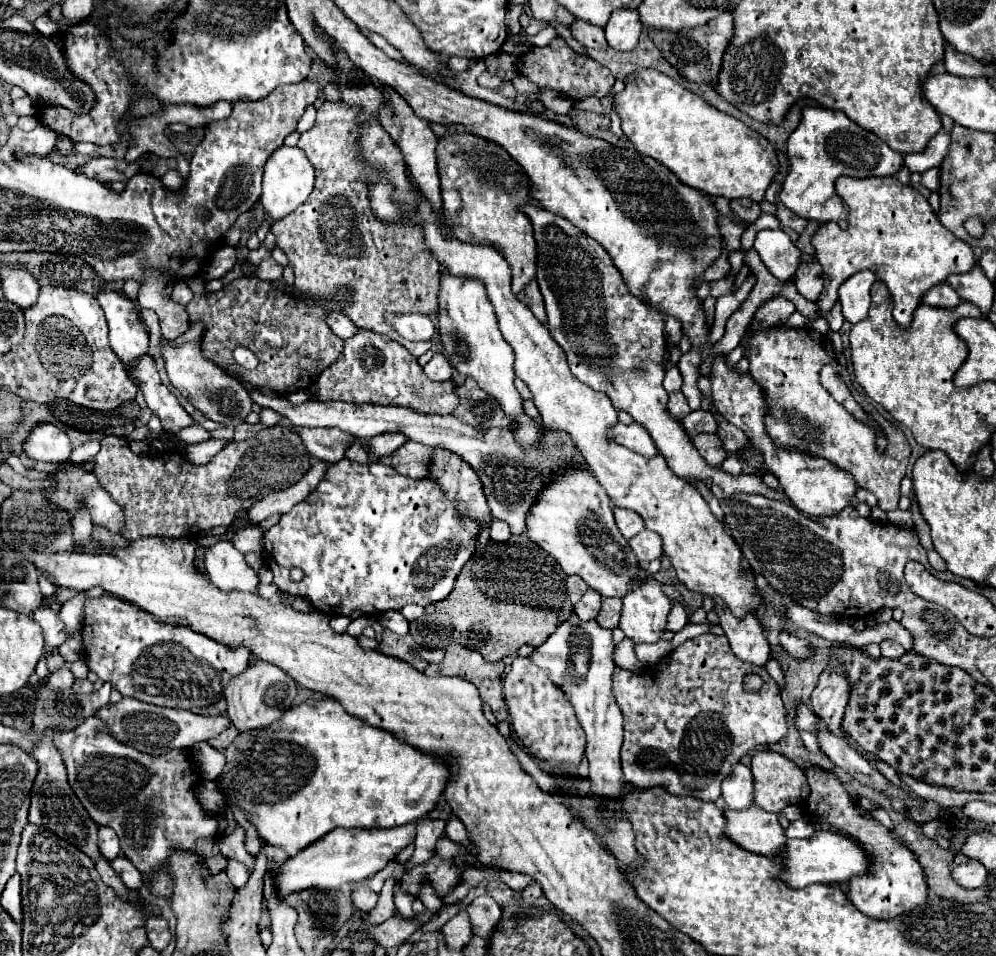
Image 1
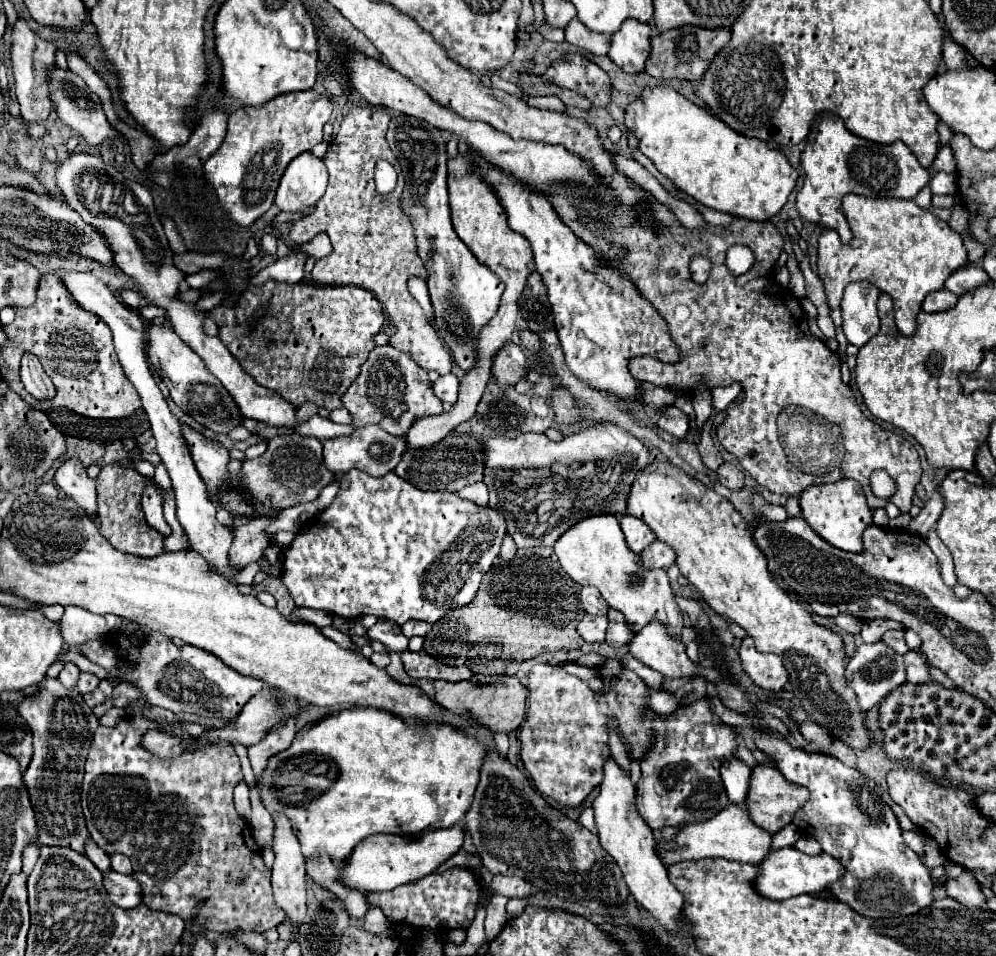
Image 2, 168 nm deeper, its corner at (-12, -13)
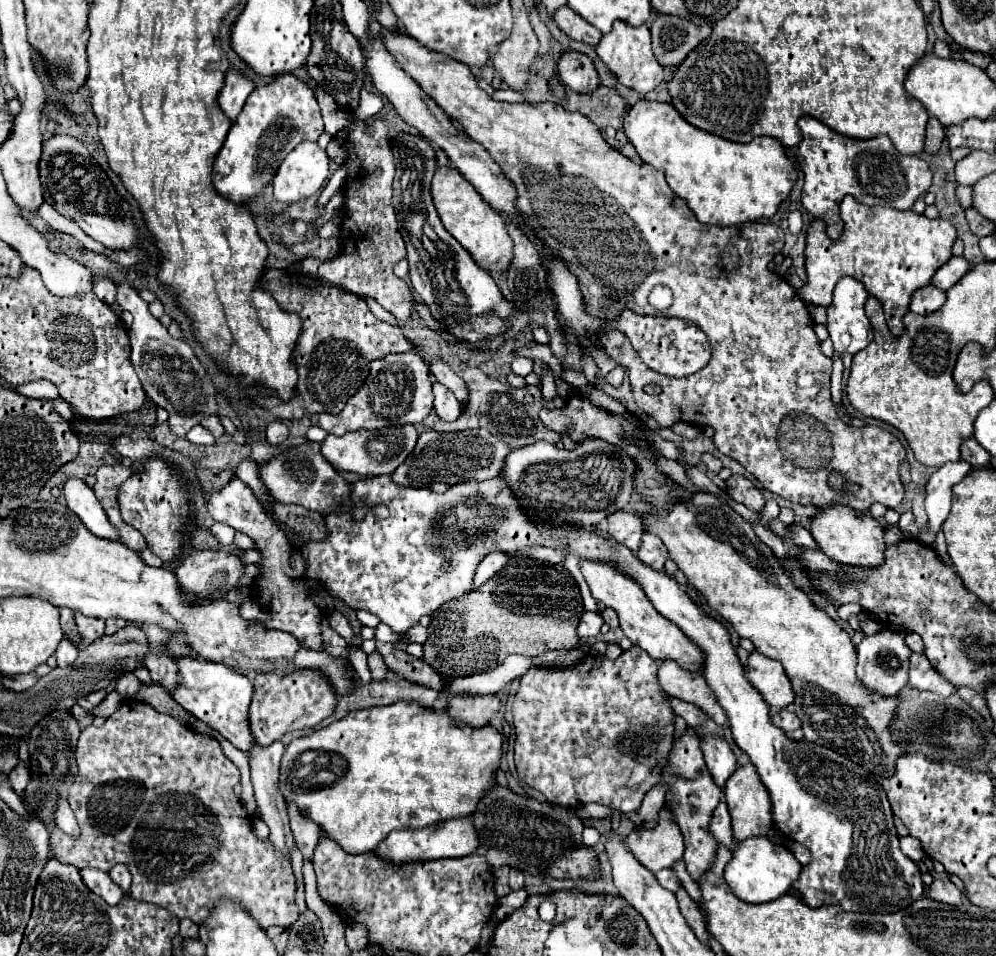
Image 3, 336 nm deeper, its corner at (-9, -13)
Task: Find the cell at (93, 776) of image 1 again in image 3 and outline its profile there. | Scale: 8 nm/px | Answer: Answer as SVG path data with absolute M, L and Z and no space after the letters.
M134 701L134 707L130 703L120 705L120 709L110 715L106 719L106 723L102 727L86 727L78 739L78 747L76 747L76 761L78 761L78 777L76 777L76 787L74 791L70 791L68 795L68 803L76 815L76 821L80 825L80 839L72 839L68 835L64 835L62 831L54 829L50 833L50 847L52 847L52 855L60 857L60 861L68 861L72 865L78 865L80 869L84 867L96 867L102 871L110 871L112 865L116 863L124 863L130 873L132 873L132 887L130 887L130 897L136 901L146 901L146 903L154 903L162 909L168 909L174 917L178 919L192 919L196 925L202 925L206 921L206 917L212 913L212 907L216 905L216 901L220 899L228 899L234 903L240 903L248 915L262 927L268 929L272 925L280 925L280 927L290 927L296 919L298 919L298 905L294 899L296 893L296 883L294 883L294 875L292 875L292 867L290 865L280 865L280 861L276 861L276 853L272 853L272 847L266 841L258 841L256 835L252 833L252 817L246 813L244 805L240 803L240 799L234 795L234 785L240 781L240 771L238 767L224 755L220 743L216 739L198 735L192 727L178 723L176 719L162 715L158 711L154 711L150 705L142 703L142 701Z

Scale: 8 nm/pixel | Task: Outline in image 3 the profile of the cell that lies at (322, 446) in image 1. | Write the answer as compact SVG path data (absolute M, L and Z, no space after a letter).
M414 425L386 427L386 429L358 429L342 437L328 435L322 441L322 455L336 471L352 471L358 475L390 475L412 453L418 433Z

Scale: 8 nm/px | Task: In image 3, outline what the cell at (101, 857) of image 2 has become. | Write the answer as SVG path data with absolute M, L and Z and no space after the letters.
M64 799L58 801L56 823L58 823L58 827L60 827L66 835L70 835L72 839L76 839L76 837L80 835L80 829L78 829L78 823L76 823L76 819L74 819L74 813L72 813L68 801L64 801Z

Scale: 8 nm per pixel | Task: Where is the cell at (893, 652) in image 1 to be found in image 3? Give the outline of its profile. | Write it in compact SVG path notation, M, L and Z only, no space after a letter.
M912 653L910 657L910 685L916 689L926 689L940 693L944 697L954 693L954 685L948 683L940 673L932 669L928 659L923 653Z

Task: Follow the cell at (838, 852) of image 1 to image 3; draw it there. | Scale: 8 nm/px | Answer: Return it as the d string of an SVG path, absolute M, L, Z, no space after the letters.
M748 837L736 845L734 857L724 869L724 877L734 895L746 903L768 903L786 895L792 883L800 877L800 871L802 865L784 845L774 845L766 837Z

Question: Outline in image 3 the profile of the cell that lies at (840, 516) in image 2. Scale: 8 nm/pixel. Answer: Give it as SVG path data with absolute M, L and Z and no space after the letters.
M828 505L818 507L816 515L810 519L810 533L816 545L832 559L844 565L864 565L876 567L884 557L884 529L880 521L870 517L868 513L860 513L850 505Z

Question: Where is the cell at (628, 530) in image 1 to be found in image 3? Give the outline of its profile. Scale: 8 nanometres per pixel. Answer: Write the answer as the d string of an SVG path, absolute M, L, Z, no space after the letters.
M620 511L620 513L612 513L608 517L608 533L622 545L626 545L632 553L638 553L640 541L642 541L642 521L638 515L628 513L628 511Z

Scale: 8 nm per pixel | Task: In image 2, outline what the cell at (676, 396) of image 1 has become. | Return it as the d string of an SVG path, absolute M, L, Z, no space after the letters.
M669 407L669 409L659 417L657 425L659 425L663 431L667 431L667 433L671 433L673 437L679 437L679 439L685 439L685 437L689 435L689 417L687 417L683 411L679 411L677 407Z

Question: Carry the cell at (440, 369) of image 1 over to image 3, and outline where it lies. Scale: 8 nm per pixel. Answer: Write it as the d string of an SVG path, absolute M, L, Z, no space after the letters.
M440 383L432 385L434 391L434 411L440 415L442 421L456 421L460 417L460 403L450 389Z

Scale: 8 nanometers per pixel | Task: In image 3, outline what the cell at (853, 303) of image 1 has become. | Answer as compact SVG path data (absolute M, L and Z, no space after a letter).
M842 277L836 283L834 301L826 309L826 315L828 315L826 327L828 327L830 339L834 343L834 349L838 353L852 353L854 355L872 341L872 325L870 325L870 321L868 321L868 317L864 313L866 299L868 299L868 291L864 289L864 285L860 285L860 281L852 279L852 277Z

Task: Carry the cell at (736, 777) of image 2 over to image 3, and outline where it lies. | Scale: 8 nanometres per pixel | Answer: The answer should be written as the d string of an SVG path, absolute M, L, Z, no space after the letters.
M704 735L702 737L702 753L708 765L710 775L714 777L714 783L724 789L726 781L730 779L730 775L736 771L738 763L736 763L736 755L732 753L730 745L724 739L712 737L712 735Z

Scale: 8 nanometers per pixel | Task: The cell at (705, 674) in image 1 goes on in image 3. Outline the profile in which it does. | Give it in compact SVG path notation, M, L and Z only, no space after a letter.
M688 727L680 737L674 739L672 751L668 757L668 765L666 765L668 775L662 775L662 783L668 785L664 809L672 813L674 821L678 823L680 831L684 833L684 843L686 843L684 861L686 861L686 869L694 881L698 881L700 875L712 865L716 849L718 849L716 841L712 841L712 835L708 833L708 821L712 817L712 811L720 803L720 793L722 793L706 769L700 745L702 745L702 739L698 737L698 733L692 727Z

